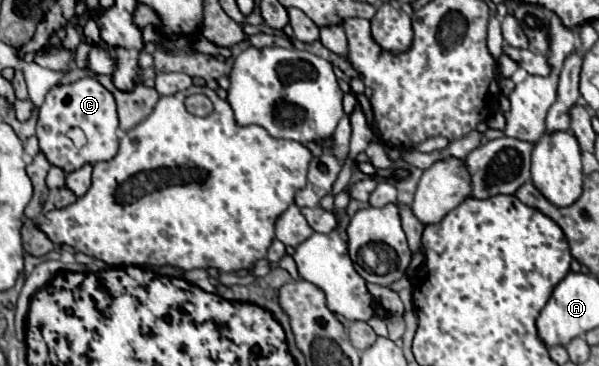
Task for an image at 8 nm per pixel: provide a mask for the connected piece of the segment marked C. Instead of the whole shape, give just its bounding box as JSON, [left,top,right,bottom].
[36,77,118,173]

